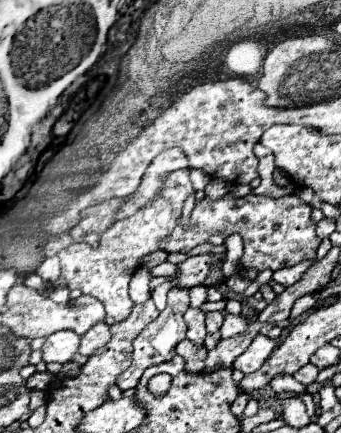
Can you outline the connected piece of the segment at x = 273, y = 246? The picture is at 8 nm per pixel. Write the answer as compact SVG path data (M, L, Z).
M248 194L244 198L230 198L224 196L216 202L202 200L194 206L190 216L190 228L178 224L174 232L162 240L160 248L166 252L190 252L194 246L208 240L212 234L232 234L238 232L244 238L244 256L242 266L256 268L256 270L278 270L284 266L294 266L302 260L310 260L316 256L320 240L314 232L314 222L310 218L312 208L302 202L296 194L288 194L282 198L268 198L268 196L254 196Z

